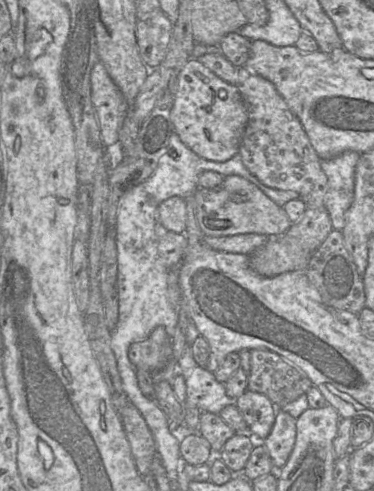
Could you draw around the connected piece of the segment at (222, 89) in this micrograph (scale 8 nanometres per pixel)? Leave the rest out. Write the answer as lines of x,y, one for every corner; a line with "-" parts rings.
191,58
180,71
171,110
174,132
198,156
226,162
239,153
248,124
248,112
238,86
231,85

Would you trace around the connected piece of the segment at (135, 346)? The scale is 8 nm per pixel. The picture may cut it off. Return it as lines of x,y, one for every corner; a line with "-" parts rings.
158,326
144,341
131,344
128,356
136,370
154,372
173,360
172,350
172,339
163,326

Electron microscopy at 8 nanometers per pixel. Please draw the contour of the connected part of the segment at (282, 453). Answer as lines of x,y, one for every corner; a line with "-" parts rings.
277,409
275,422
269,435
262,441
274,468
281,469
293,450
296,440
296,419

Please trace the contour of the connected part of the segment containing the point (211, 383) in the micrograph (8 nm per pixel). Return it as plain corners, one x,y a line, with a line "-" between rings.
188,346
177,362
177,370
186,382
184,408
196,407
201,412
218,415
224,407
235,403
235,400
227,396
224,384
218,382
213,373
196,363
192,349

